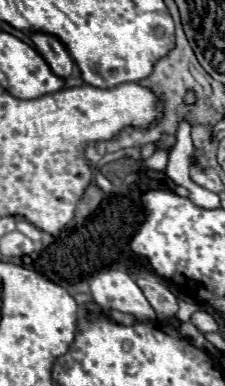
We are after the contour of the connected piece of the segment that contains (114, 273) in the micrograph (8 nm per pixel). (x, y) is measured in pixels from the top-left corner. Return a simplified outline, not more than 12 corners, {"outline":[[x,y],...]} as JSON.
{"outline":[[118,269],[90,279],[94,301],[106,311],[156,321],[134,279]]}

